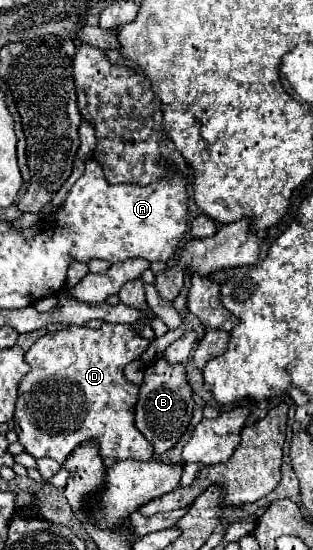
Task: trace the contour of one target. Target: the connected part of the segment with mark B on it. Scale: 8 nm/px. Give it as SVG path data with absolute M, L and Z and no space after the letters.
M163 359L145 367L143 377L145 379L143 379L143 385L139 387L139 399L135 405L135 427L153 445L153 453L161 455L169 451L189 427L191 411L193 411L191 387L185 377L185 367L181 363L171 365Z

